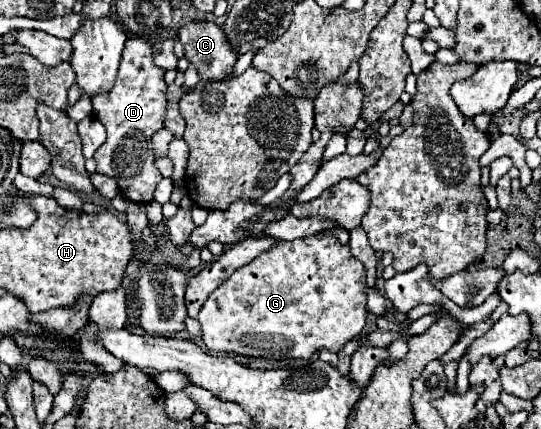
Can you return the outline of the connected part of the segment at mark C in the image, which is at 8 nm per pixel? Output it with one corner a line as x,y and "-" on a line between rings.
193,21
193,23
179,27
177,37
185,47
187,61
197,67
197,71
203,79
217,79
219,81
219,79
225,79
231,75
235,61
239,59
239,53
237,51
233,53
231,45
227,41
227,35
223,33
223,29
219,25
209,23
209,21

